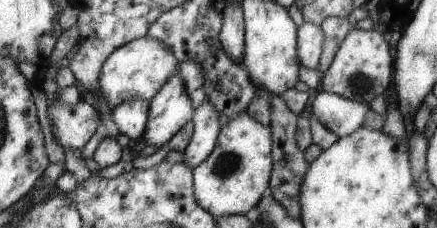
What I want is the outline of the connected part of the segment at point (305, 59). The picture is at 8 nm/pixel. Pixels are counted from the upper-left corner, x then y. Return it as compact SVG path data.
M302 22L298 26L298 37L296 37L296 51L300 65L308 69L318 67L320 47L323 44L324 34L320 26L310 22Z

